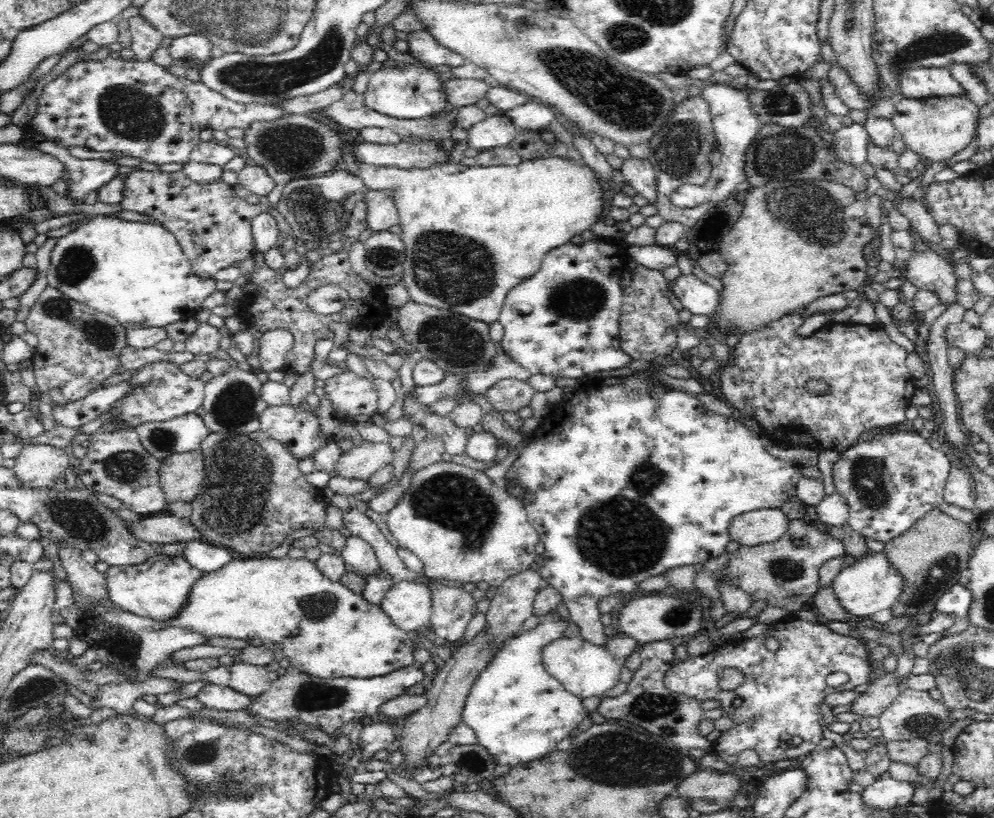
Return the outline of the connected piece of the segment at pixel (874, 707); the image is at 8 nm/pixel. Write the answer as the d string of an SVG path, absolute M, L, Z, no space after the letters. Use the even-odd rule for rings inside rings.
M893 671L885 672L874 683L869 684L868 690L858 695L856 700L851 703L850 712L858 716L876 716L888 708L889 704L896 699L902 691L904 681L894 677Z

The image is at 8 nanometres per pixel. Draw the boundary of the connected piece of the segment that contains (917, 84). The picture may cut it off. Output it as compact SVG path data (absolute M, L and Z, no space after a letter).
M910 68L898 74L897 87L905 100L929 97L967 97L949 68Z

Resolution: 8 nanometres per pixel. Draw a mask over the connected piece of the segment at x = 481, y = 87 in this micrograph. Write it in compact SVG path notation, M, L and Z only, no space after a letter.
M450 78L444 82L444 95L454 108L476 105L480 98L488 96L488 90L494 85L491 81Z

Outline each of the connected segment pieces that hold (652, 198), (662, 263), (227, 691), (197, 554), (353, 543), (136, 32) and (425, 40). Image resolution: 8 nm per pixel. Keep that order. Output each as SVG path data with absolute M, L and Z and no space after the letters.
M631 156L623 160L620 170L625 176L625 182L636 190L636 194L646 198L650 205L656 207L658 203L656 175L653 164L649 159Z
M662 245L628 246L628 255L638 265L652 270L662 271L668 266L676 266L680 253L675 248L663 247Z
M207 684L195 695L198 702L202 702L208 708L218 710L246 710L252 697L241 694L232 688L218 685Z
M194 540L186 543L183 558L202 573L210 573L226 566L238 556L225 547Z
M347 533L346 546L342 550L342 559L363 575L377 574L380 562L372 549L372 545L356 535Z
M137 15L128 18L129 30L132 36L132 52L136 61L145 62L152 59L152 54L160 48L163 36L144 17Z
M426 29L409 32L407 34L409 44L408 53L418 60L436 66L462 66L466 60L457 52L444 48L431 32Z

